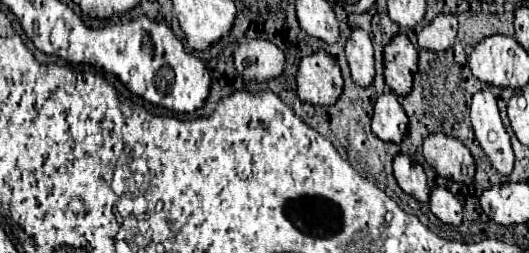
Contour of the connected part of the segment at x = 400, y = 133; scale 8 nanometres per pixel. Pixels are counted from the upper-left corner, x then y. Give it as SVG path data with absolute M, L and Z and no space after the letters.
M383 93L375 103L375 115L373 115L373 133L381 141L389 143L401 143L407 133L407 113L401 107L397 95Z

